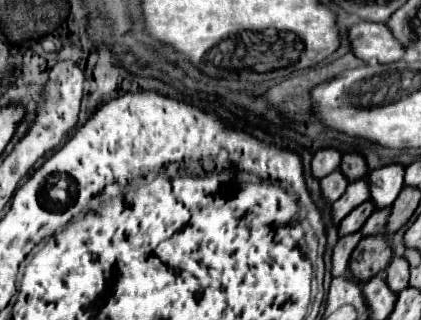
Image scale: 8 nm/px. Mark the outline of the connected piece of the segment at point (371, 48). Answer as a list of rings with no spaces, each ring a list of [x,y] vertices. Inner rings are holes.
[[[371,21],[353,23],[347,29],[347,39],[351,45],[351,53],[365,63],[369,61],[393,63],[403,57],[401,43],[383,23],[371,23]]]

